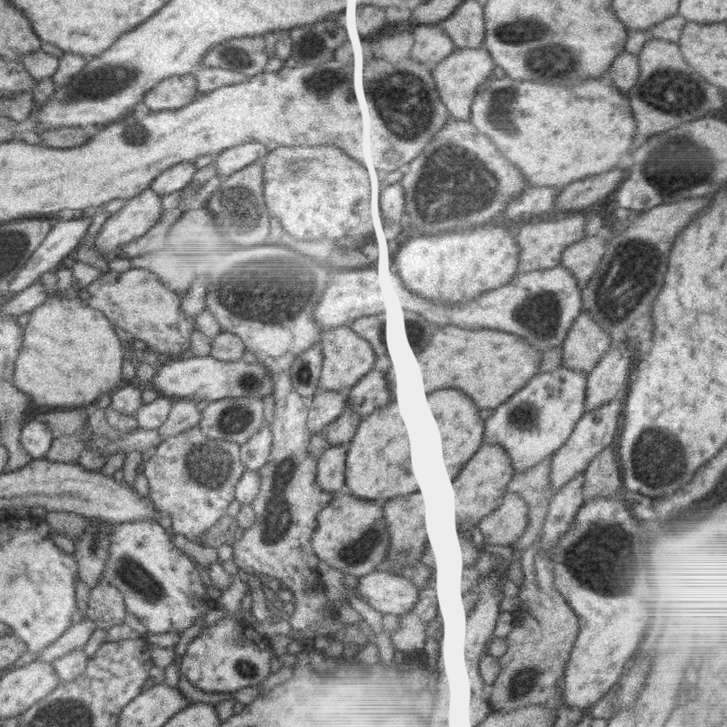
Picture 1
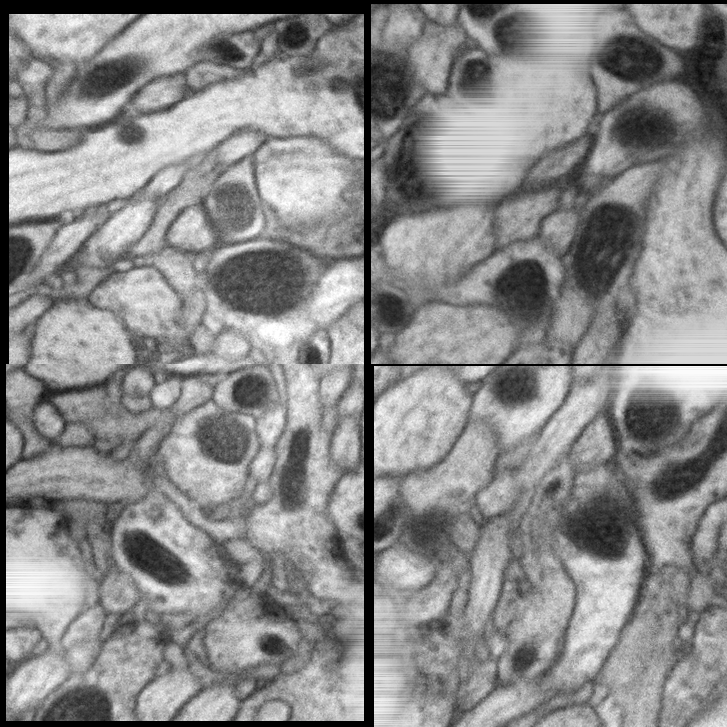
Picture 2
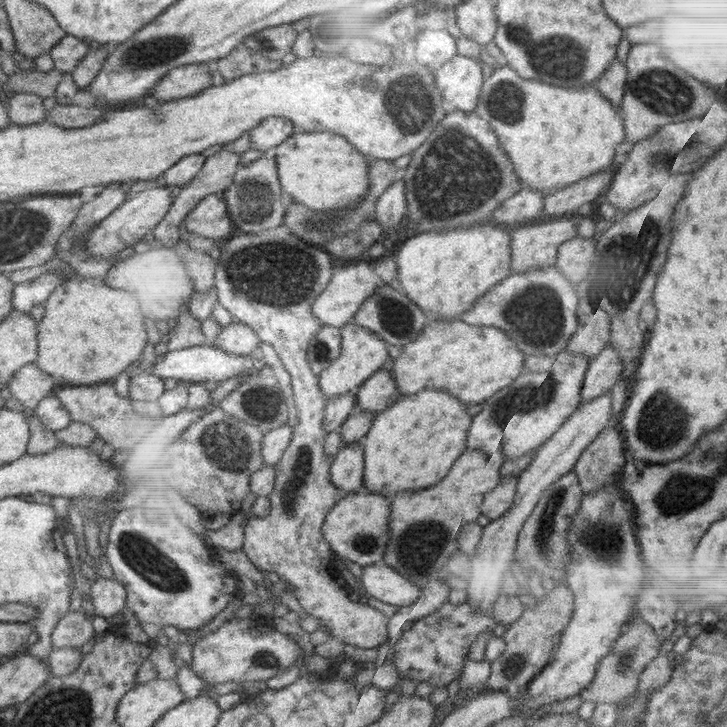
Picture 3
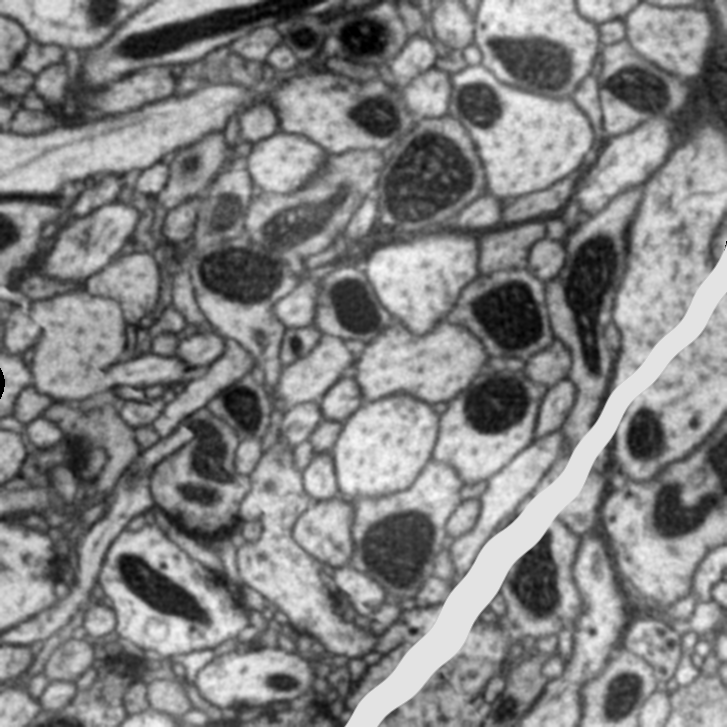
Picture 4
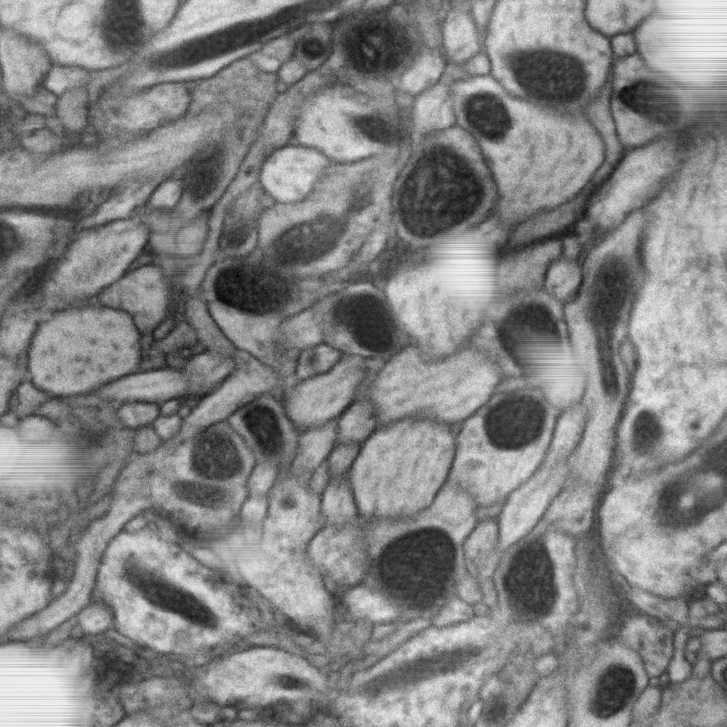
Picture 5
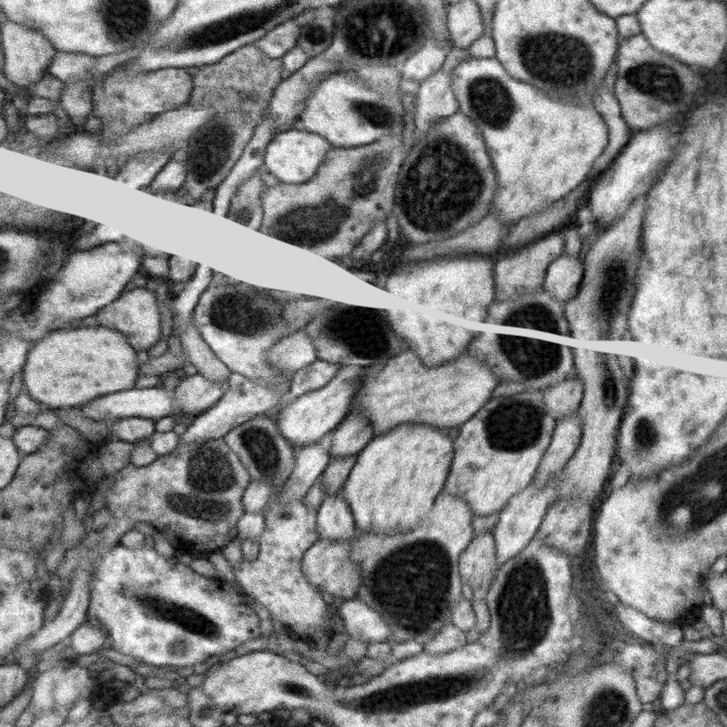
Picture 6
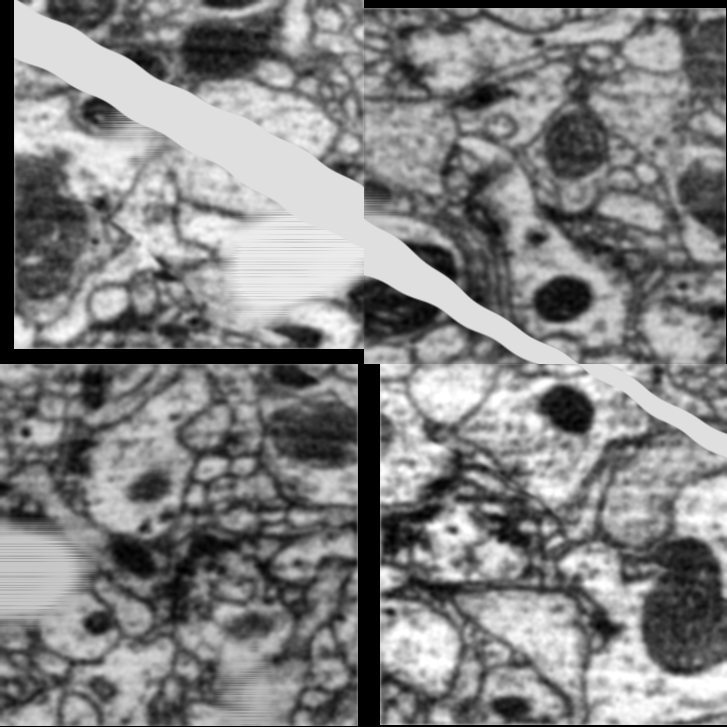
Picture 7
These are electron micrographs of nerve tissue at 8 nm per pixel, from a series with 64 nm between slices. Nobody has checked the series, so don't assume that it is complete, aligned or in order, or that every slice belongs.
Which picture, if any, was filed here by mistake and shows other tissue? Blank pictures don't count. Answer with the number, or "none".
7

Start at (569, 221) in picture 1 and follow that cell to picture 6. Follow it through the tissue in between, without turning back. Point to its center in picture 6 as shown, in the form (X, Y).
(525, 273)

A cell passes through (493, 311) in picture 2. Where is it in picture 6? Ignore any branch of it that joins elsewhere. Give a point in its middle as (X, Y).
(402, 391)

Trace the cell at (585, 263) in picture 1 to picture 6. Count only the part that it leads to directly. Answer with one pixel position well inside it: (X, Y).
(563, 280)

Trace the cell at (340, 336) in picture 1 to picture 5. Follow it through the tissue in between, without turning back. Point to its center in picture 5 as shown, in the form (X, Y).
(316, 400)

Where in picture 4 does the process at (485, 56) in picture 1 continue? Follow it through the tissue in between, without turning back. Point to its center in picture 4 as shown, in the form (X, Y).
(428, 96)

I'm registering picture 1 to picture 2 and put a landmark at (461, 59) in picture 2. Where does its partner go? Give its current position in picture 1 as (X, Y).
(484, 88)

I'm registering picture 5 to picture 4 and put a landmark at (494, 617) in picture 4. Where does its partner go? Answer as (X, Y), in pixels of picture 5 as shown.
(488, 613)

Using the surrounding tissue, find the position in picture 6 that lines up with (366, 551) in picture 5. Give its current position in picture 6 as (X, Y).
(363, 563)

